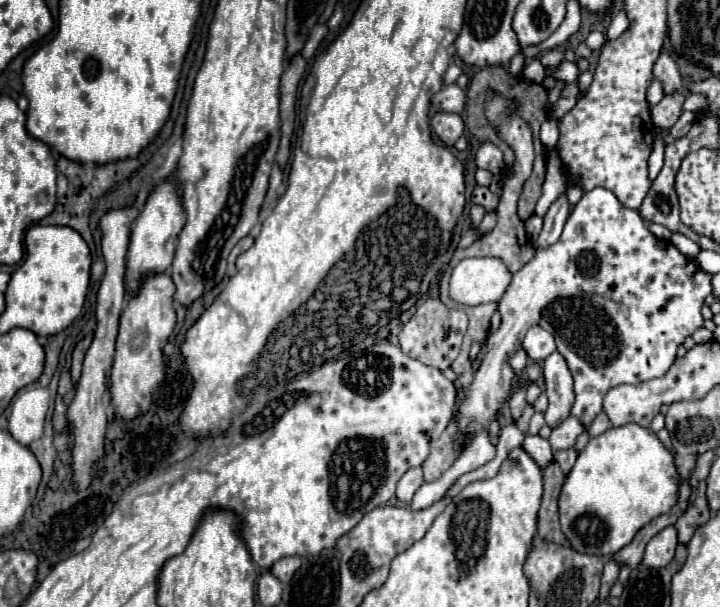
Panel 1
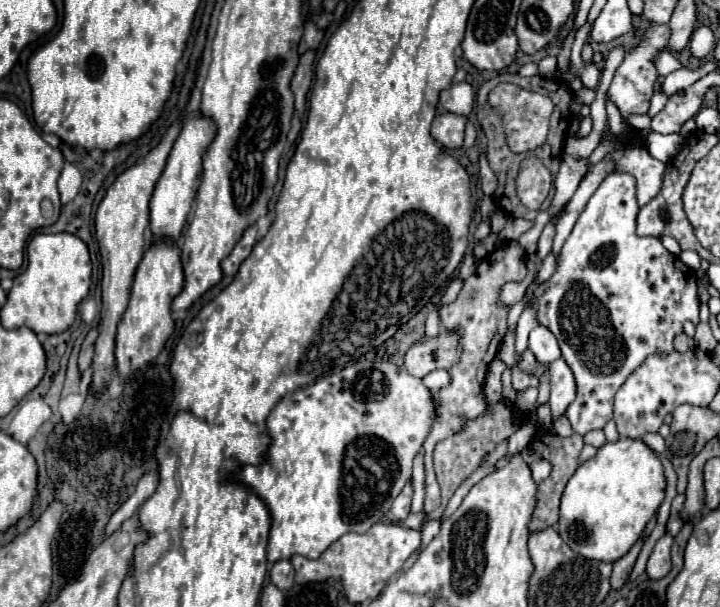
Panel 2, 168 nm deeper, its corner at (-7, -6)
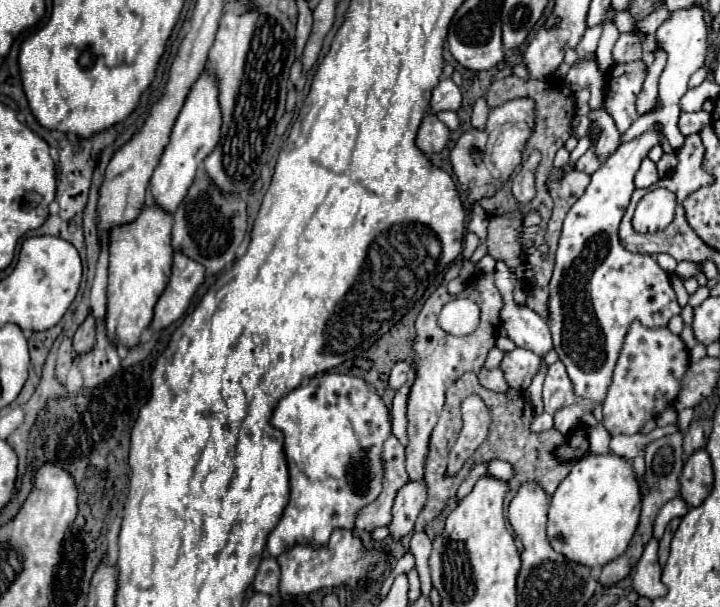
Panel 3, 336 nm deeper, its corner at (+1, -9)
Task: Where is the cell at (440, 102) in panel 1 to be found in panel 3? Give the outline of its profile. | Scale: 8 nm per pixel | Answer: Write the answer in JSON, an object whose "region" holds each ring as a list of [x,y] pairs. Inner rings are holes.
{"region":[[[443,78],[433,90],[433,98],[431,98],[433,112],[459,110],[459,106],[461,106],[461,90],[455,86],[451,78]]]}

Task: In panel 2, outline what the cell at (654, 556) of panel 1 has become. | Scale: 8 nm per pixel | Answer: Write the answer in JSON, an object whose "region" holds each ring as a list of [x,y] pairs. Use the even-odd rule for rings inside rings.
{"region":[[[663,535],[655,547],[653,553],[647,561],[647,575],[649,579],[663,579],[669,569],[671,569],[671,545],[673,545],[673,537],[671,535]]]}

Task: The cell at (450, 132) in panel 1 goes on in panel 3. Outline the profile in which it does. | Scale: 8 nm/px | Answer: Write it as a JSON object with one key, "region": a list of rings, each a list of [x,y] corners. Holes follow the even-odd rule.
{"region":[[[427,114],[421,122],[419,134],[417,134],[417,146],[429,154],[429,152],[441,152],[451,140],[451,130],[447,124],[443,124],[435,114]]]}

